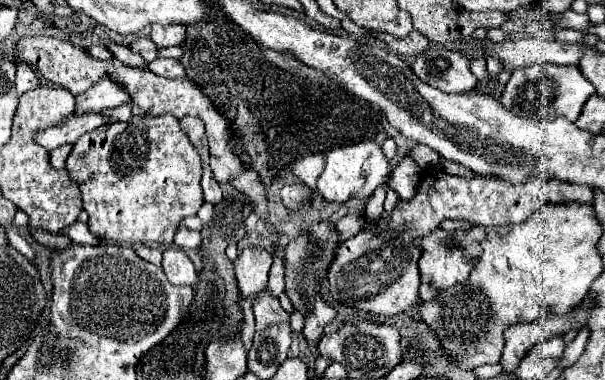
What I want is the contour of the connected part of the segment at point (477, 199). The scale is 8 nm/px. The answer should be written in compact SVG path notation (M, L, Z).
M432 168L432 172L420 182L418 194L408 202L400 200L396 204L384 232L380 230L374 234L372 230L362 230L338 246L334 264L328 272L330 294L336 302L364 312L382 316L400 314L418 302L420 242L440 228L442 220L468 220L476 226L498 228L498 232L506 234L504 224L520 224L522 220L528 220L534 210L549 201L548 192L548 181L538 180L538 176L526 184L514 186L490 176L466 180Z

